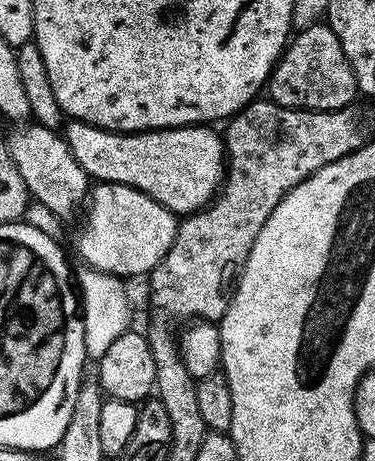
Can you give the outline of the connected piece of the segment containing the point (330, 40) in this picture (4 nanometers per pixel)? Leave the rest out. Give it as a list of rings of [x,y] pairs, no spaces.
[[[320,21],[298,30],[268,78],[268,91],[270,100],[290,109],[331,112],[348,108],[354,102],[359,93],[356,76],[331,25]]]

